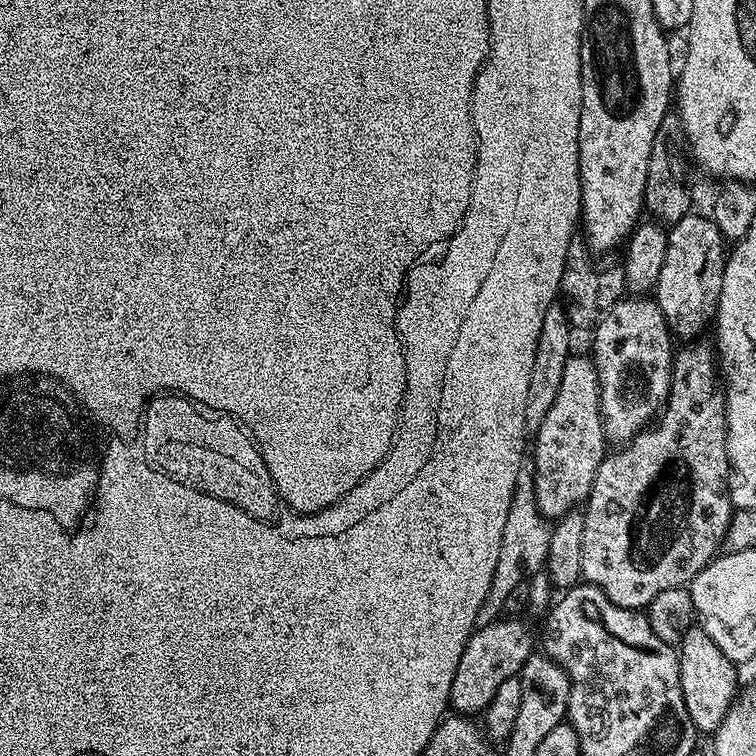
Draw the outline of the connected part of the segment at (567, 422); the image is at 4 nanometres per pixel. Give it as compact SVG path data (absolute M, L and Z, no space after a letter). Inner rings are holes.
M569 355L562 370L562 382L558 386L558 394L550 406L550 410L542 418L540 427L535 429L536 445L530 448L530 464L532 460L532 497L536 500L538 510L549 521L555 522L566 513L573 511L579 502L587 501L592 493L594 478L598 466L606 455L606 437L604 435L604 420L600 416L600 383L596 373L596 362L591 355Z

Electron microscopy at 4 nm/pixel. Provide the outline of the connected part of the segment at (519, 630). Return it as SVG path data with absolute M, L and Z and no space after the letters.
M500 618L494 624L487 624L481 628L476 628L473 631L472 637L466 642L466 646L462 650L462 658L458 662L458 670L454 674L454 686L450 690L450 704L459 715L469 718L475 717L483 713L488 703L494 698L495 691L502 682L506 681L511 676L519 673L528 657L533 655L532 648L532 632L523 624L523 619L520 618Z

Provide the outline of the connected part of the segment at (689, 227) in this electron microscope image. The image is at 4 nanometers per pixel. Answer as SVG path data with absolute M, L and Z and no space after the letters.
M696 215L683 216L678 223L667 229L666 262L662 262L662 270L654 289L654 298L676 338L696 338L707 324L709 327L716 315L716 304L722 290L726 259L724 235L707 215Z

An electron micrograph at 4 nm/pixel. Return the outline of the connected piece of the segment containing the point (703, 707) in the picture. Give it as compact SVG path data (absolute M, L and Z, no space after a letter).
M692 626L685 631L683 640L678 645L678 655L686 710L694 722L697 733L715 733L722 718L726 718L728 707L738 695L737 665L714 644L700 626Z

